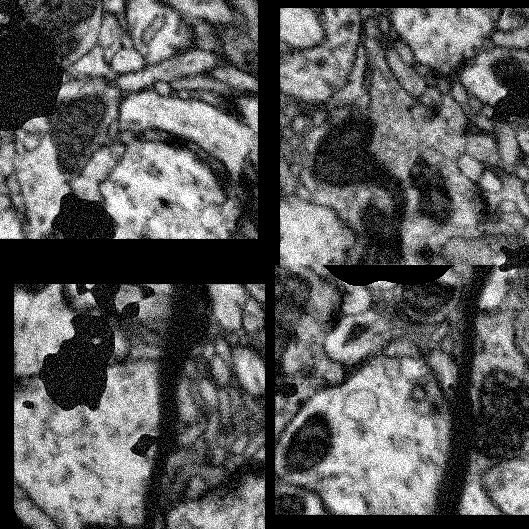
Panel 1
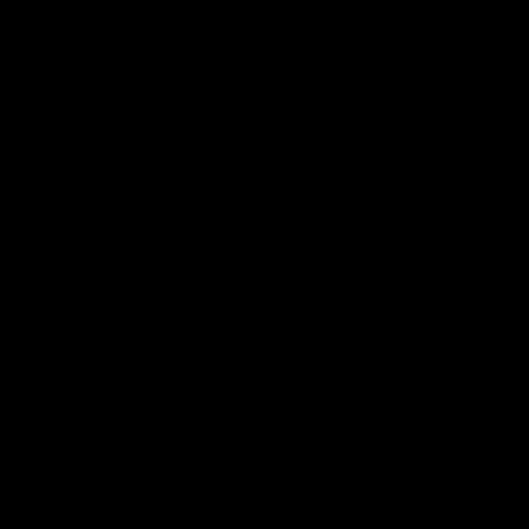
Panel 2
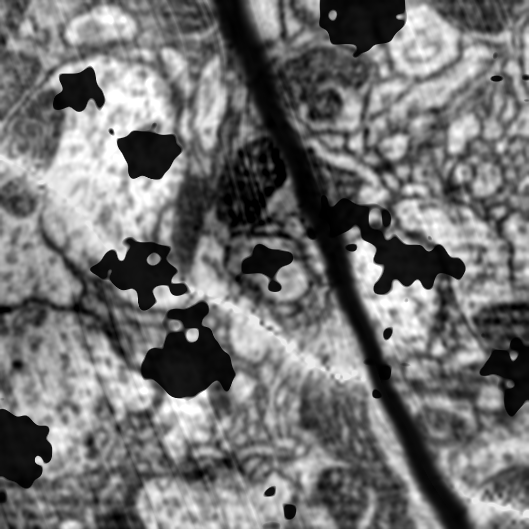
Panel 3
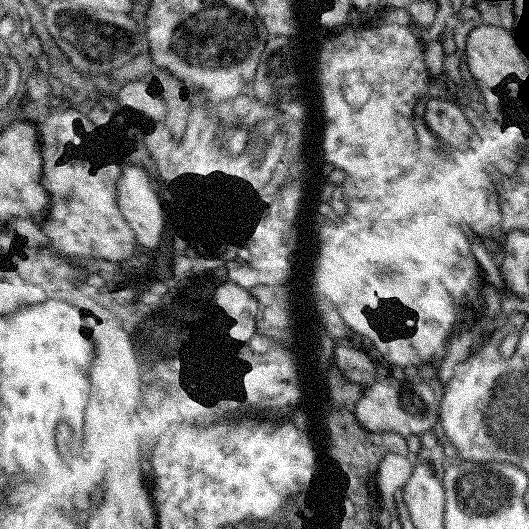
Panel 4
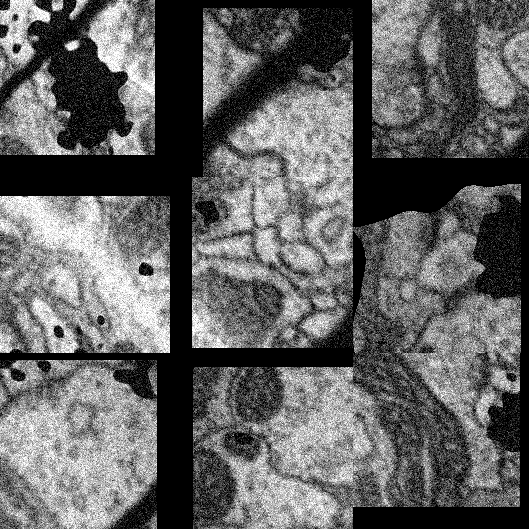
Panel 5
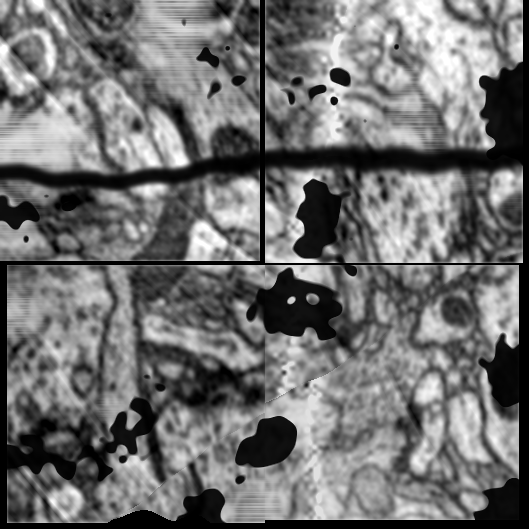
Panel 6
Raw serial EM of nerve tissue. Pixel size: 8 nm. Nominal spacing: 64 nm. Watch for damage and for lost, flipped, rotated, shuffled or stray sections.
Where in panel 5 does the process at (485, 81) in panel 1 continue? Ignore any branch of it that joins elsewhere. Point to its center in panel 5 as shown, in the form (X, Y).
(144, 145)

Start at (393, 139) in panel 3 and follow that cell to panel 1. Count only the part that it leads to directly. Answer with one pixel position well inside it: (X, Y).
(127, 61)

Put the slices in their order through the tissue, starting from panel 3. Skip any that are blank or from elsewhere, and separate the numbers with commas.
3, 5, 1, 6, 4

